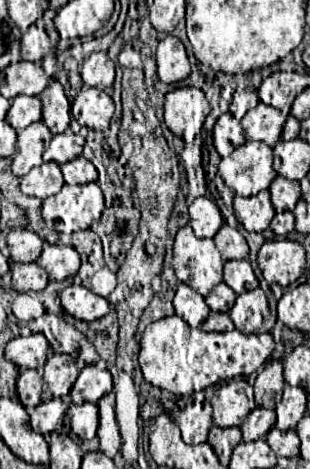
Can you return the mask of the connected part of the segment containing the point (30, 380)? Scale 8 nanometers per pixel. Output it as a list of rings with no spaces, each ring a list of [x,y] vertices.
[[[23,369],[17,377],[17,395],[25,407],[35,407],[41,403],[43,377],[35,369]]]

